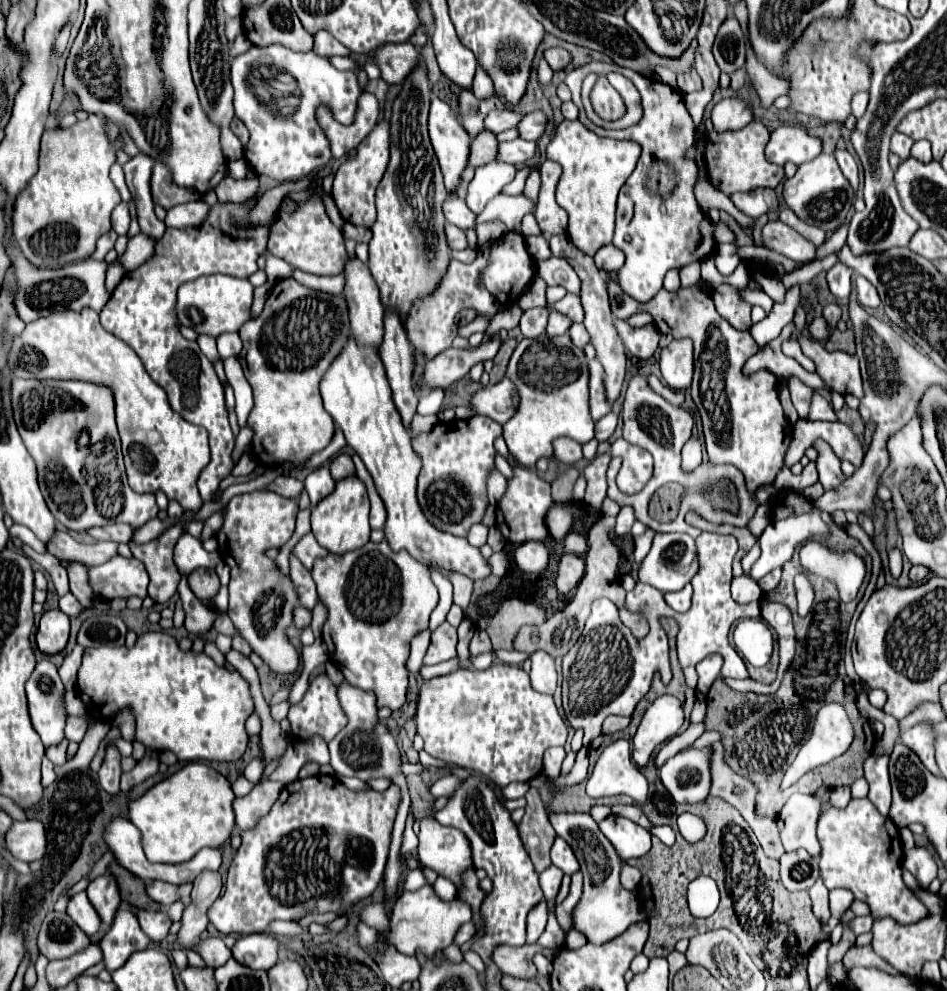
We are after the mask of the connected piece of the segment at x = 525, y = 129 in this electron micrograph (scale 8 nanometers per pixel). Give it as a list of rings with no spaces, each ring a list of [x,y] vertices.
[[[534,111],[530,115],[526,115],[518,125],[518,137],[526,139],[526,141],[536,141],[546,127],[546,115],[542,111]]]

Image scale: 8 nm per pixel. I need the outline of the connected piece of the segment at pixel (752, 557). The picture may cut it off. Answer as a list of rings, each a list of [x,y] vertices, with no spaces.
[[[756,543],[741,561],[745,575],[750,574],[751,567],[759,558],[759,556],[760,556],[760,548],[758,543]]]

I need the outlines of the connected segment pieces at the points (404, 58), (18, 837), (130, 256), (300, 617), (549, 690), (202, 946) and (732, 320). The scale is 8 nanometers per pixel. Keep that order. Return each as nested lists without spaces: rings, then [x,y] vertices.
[[[386,43],[374,49],[372,61],[386,83],[402,83],[418,63],[420,53],[410,43]]]
[[[34,819],[14,821],[4,837],[4,843],[6,843],[6,849],[12,853],[12,857],[30,863],[44,857],[46,853],[44,835],[46,833],[40,821],[34,821]]]
[[[138,233],[128,241],[128,247],[124,255],[118,257],[118,263],[124,267],[124,271],[134,271],[154,255],[154,245],[156,245],[156,239],[144,233]]]
[[[296,605],[296,607],[294,607],[294,627],[302,629],[302,627],[310,625],[310,621],[312,621],[312,613],[310,613],[308,609]]]
[[[536,651],[530,655],[530,661],[532,661],[532,671],[530,671],[532,689],[544,695],[554,695],[556,679],[558,679],[554,659],[550,659],[548,653]]]
[[[208,937],[208,939],[200,939],[198,945],[194,947],[196,953],[204,959],[204,963],[208,967],[218,967],[224,965],[230,959],[230,949],[224,945],[222,939],[218,937]]]
[[[722,283],[718,287],[712,289],[712,301],[714,301],[714,307],[716,311],[736,329],[740,331],[748,331],[752,327],[752,321],[750,321],[750,311],[752,311],[752,305],[746,303],[742,297],[740,297],[740,289],[728,285],[728,283]]]

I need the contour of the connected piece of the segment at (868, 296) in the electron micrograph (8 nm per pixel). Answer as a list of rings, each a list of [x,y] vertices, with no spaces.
[[[856,277],[856,291],[858,291],[858,301],[864,307],[878,307],[880,305],[878,291],[866,277]]]

